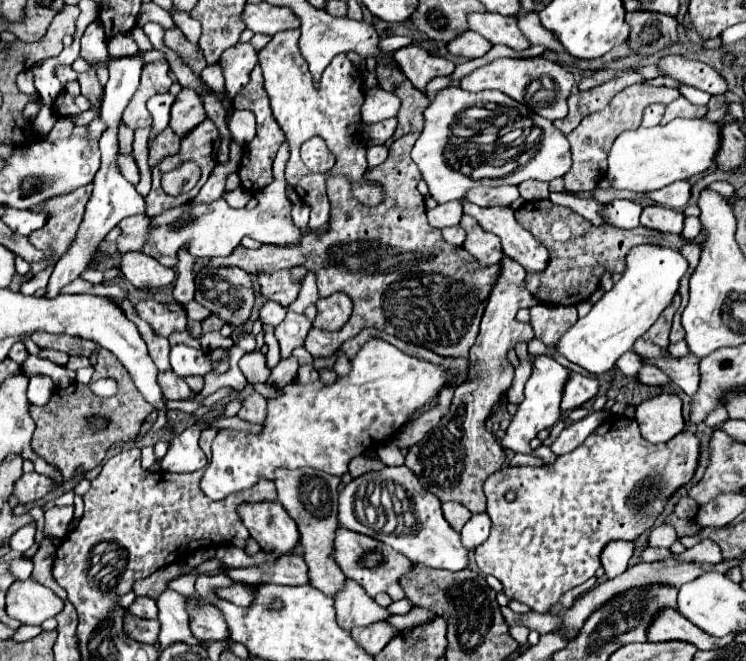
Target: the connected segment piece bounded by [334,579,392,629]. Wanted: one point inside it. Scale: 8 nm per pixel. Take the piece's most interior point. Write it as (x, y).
(353, 607)

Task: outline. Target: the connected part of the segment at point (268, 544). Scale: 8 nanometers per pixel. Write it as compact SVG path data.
M280 503L242 505L242 521L264 553L290 553L300 543L294 519Z

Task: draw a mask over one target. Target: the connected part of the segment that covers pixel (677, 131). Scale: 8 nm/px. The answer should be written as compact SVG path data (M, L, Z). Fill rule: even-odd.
M674 119L668 125L656 125L656 127L638 127L634 131L626 131L622 133L612 149L610 149L610 157L608 157L608 177L612 179L614 189L630 189L630 191L656 191L662 189L674 181L680 179L690 179L692 175L698 173L706 173L718 151L720 151L720 143L722 143L722 125L708 121L708 119Z

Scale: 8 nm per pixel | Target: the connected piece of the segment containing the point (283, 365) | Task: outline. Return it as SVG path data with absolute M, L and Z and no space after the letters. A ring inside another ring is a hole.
M291 356L279 362L279 364L272 369L270 377L266 381L266 385L280 389L289 382L295 380L299 368L298 361Z

